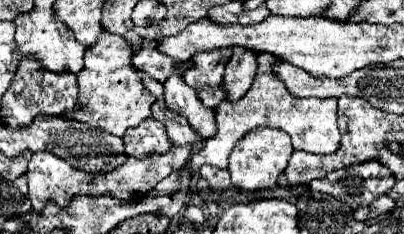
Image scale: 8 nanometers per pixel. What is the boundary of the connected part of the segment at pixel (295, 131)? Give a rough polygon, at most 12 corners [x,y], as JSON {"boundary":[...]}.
{"boundary":[[259,53],[251,89],[217,107],[217,133],[189,159],[227,169],[253,127],[293,149],[337,151],[338,99],[293,97]]}

